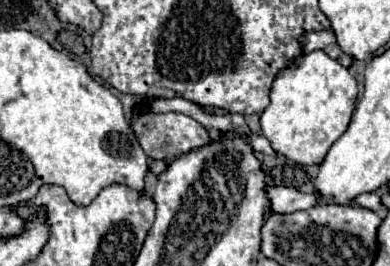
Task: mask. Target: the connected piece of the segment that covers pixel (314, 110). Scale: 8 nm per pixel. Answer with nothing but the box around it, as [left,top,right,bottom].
[259,50,357,166]

